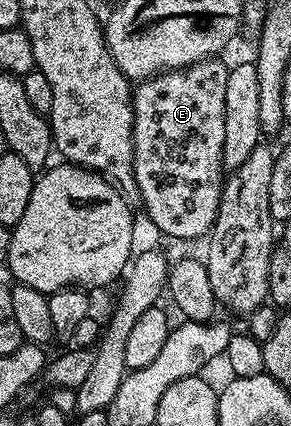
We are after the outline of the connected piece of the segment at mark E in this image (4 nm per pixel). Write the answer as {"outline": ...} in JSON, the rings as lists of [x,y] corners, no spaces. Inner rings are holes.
{"outline":[[[212,58],[209,60],[198,60],[196,64],[190,64],[184,68],[172,68],[169,72],[160,72],[157,76],[151,76],[148,80],[138,81],[134,85],[131,93],[131,105],[133,106],[133,170],[135,171],[135,189],[137,196],[143,199],[143,208],[147,211],[147,216],[151,219],[151,224],[159,232],[164,232],[167,236],[172,236],[175,240],[195,240],[198,236],[206,237],[211,231],[211,227],[215,224],[215,219],[219,213],[219,203],[223,201],[223,186],[225,183],[225,169],[223,166],[223,147],[225,146],[225,82],[229,71],[228,65],[222,64],[222,59]]]}

